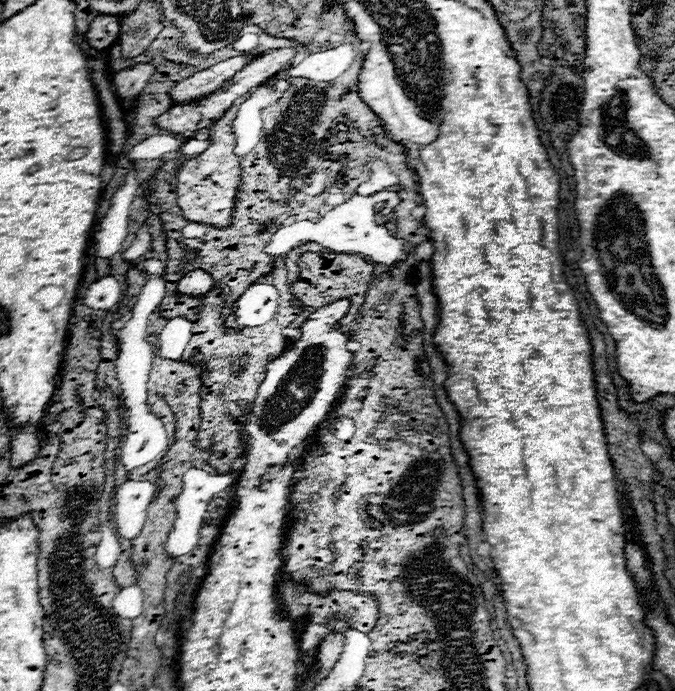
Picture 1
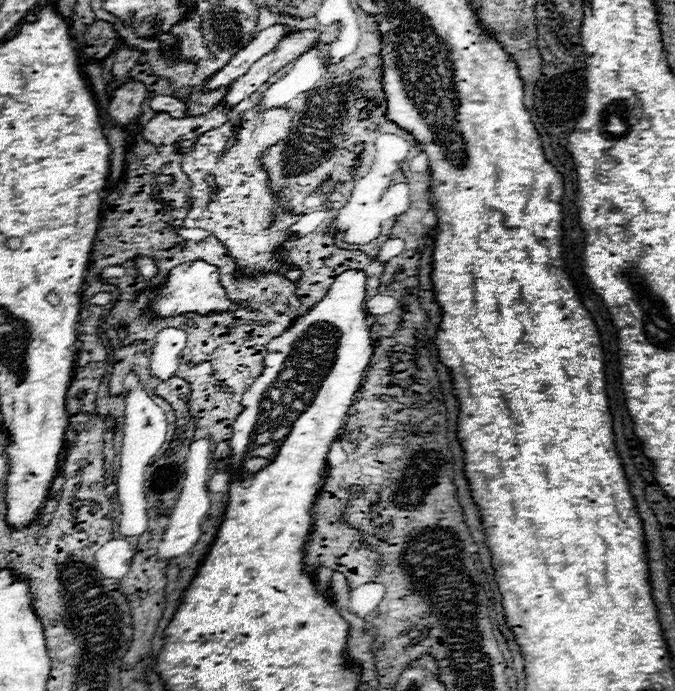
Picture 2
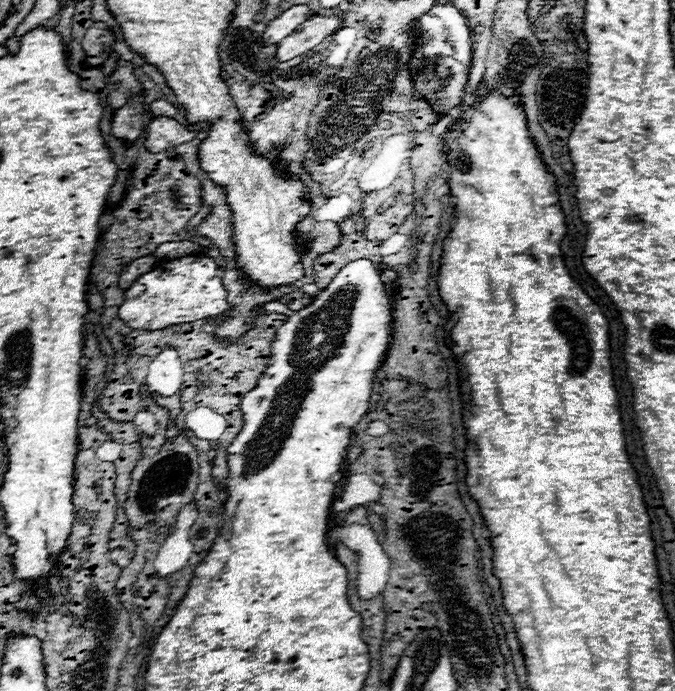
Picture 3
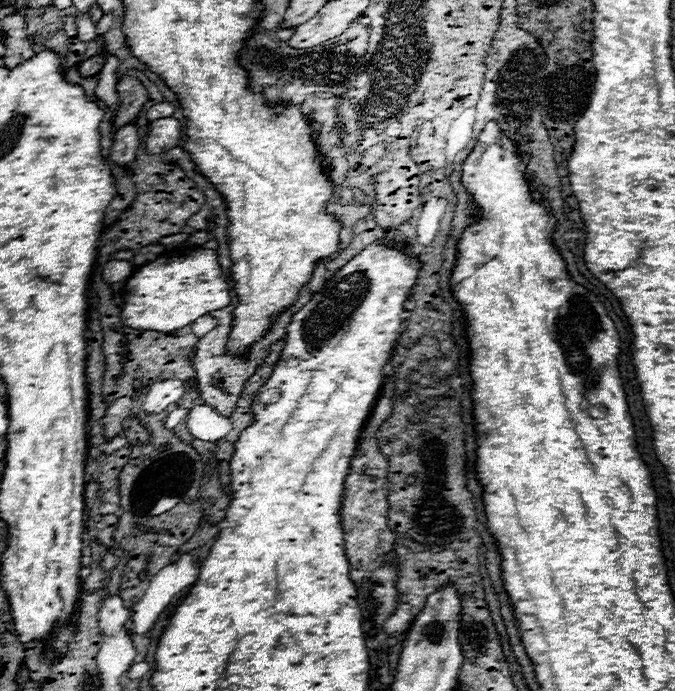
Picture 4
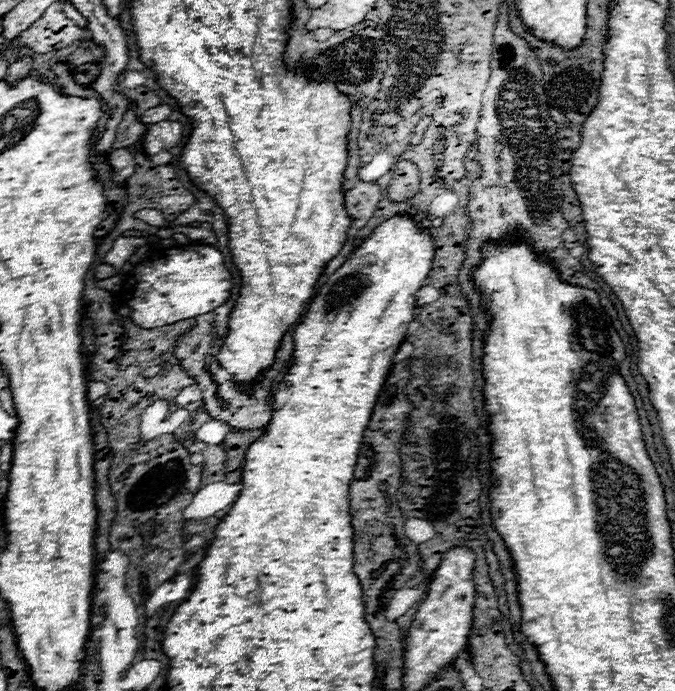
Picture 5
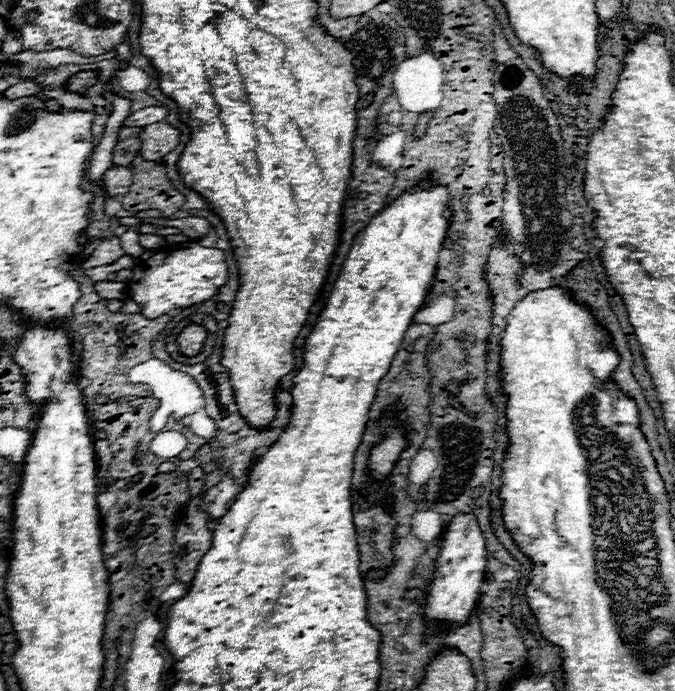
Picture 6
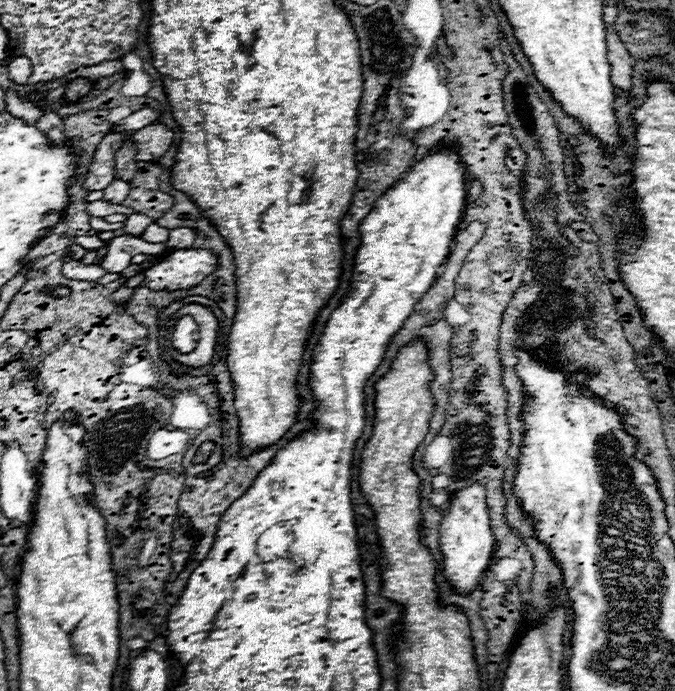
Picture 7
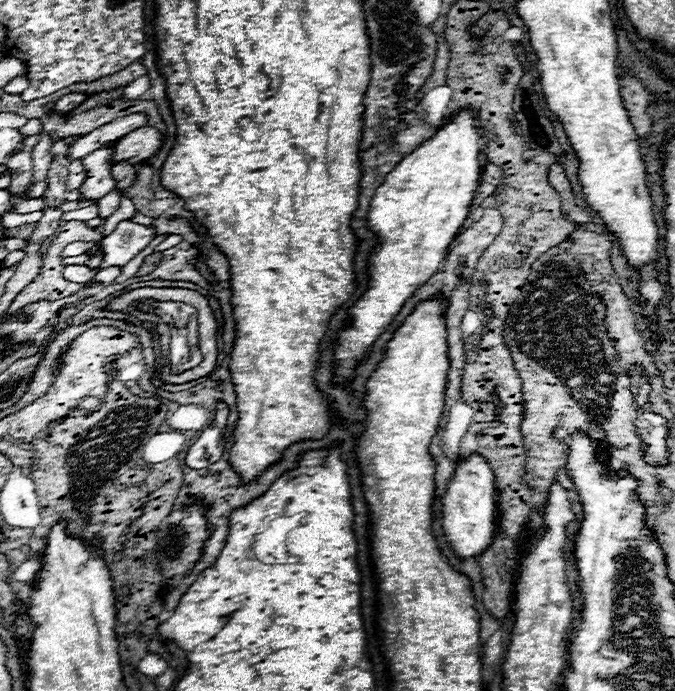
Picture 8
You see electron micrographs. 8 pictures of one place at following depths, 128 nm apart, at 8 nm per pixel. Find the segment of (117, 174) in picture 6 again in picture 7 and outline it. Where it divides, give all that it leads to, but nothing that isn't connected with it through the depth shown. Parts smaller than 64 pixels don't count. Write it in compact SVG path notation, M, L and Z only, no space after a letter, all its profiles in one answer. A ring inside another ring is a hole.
M114 178L110 182L110 186L104 190L104 202L110 202L110 204L120 204L130 192L130 184L120 180L120 178Z

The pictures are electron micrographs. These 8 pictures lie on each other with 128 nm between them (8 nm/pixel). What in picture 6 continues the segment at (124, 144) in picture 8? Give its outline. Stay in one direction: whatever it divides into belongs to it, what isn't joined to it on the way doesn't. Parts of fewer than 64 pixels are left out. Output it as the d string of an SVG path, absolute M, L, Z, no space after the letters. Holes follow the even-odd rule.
M156 122L156 124L142 128L140 140L142 140L142 148L140 148L142 158L158 162L170 150L176 148L176 144L180 140L180 130L176 130L174 126L166 124L166 122Z

